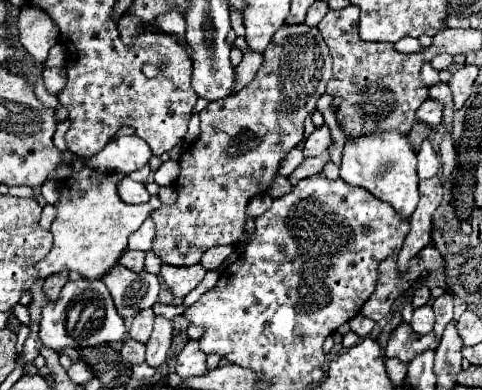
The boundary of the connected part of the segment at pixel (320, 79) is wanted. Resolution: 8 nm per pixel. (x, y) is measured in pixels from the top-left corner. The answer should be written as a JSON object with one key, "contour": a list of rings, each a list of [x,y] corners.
{"contour":[[[282,25],[270,45],[264,51],[264,63],[256,71],[254,79],[240,91],[232,93],[226,99],[212,101],[204,111],[193,114],[188,124],[186,141],[192,143],[178,159],[180,175],[176,181],[178,199],[170,207],[160,207],[150,213],[150,219],[156,227],[156,237],[152,251],[166,265],[196,265],[206,249],[214,245],[236,245],[246,229],[246,205],[254,195],[266,193],[272,181],[278,177],[278,167],[286,155],[302,141],[304,137],[304,119],[306,135],[314,131],[312,113],[316,101],[324,95],[326,81],[332,77],[332,57],[328,45],[324,43],[318,27],[300,25]]]}

